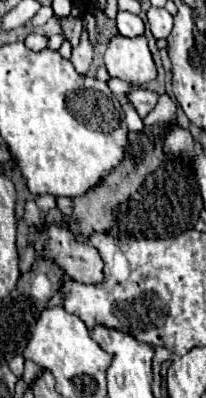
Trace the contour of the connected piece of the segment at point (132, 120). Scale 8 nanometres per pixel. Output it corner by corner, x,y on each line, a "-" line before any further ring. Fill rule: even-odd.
122,96
122,98
120,98
120,102
122,102
122,106
124,106
124,114
126,114
128,130
130,130
130,132
140,132
140,130
144,128
144,124
142,124
140,116
138,116
138,114
134,112
134,108
126,102
126,96

